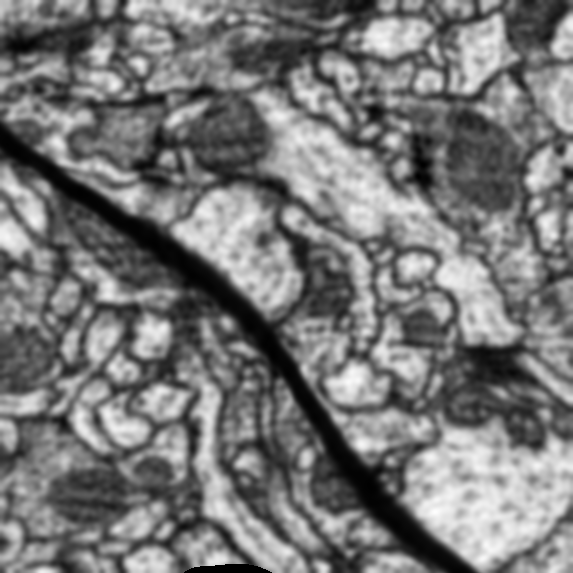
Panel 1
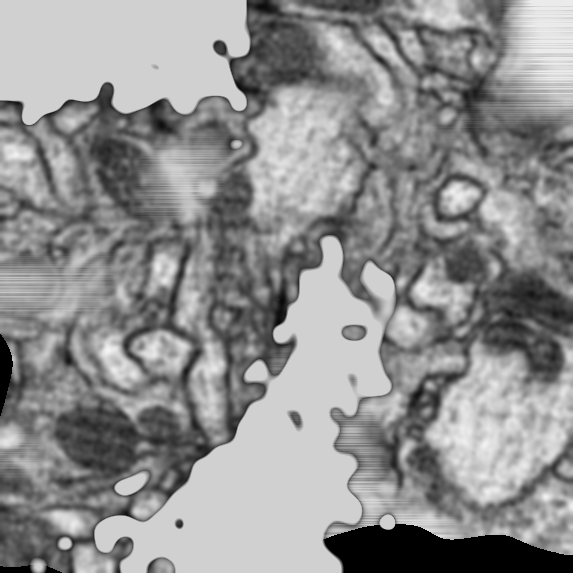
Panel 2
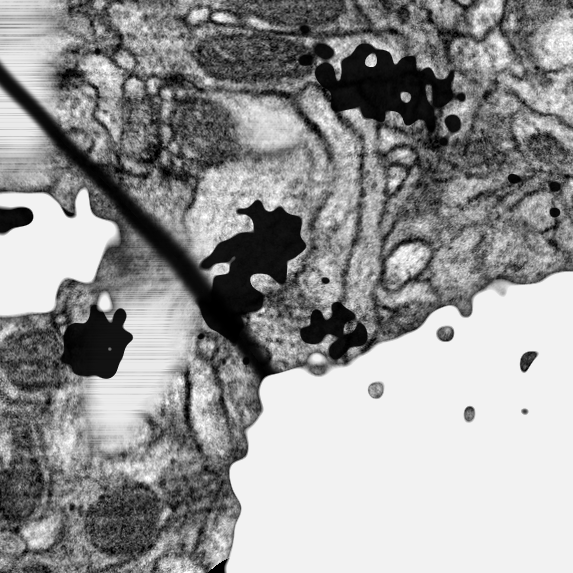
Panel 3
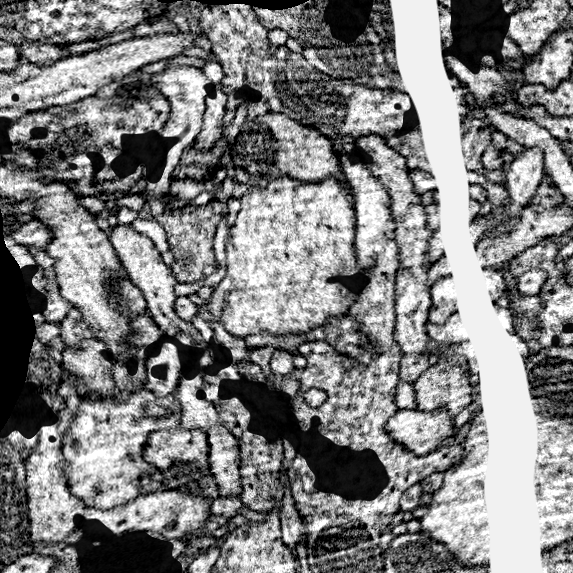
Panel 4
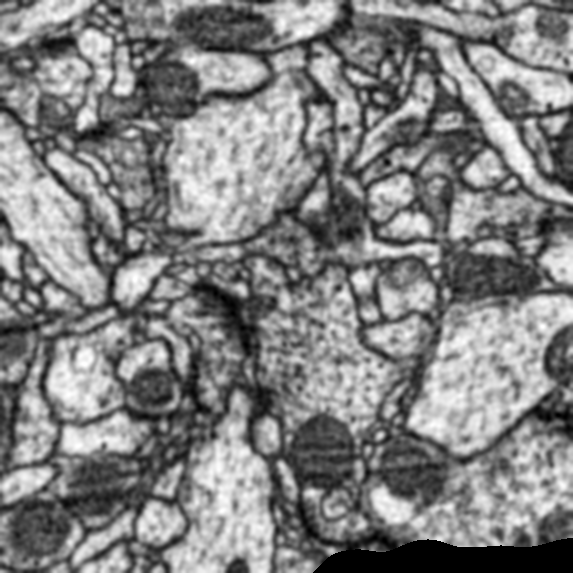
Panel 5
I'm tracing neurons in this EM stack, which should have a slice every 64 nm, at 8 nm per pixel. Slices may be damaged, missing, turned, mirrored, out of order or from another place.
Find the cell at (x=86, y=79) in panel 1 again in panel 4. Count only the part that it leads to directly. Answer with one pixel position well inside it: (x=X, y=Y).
(x=187, y=86)

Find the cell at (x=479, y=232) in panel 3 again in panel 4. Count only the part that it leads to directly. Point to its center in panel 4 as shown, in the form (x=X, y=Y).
(x=530, y=283)

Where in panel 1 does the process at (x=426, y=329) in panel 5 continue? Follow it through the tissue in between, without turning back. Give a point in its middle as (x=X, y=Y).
(x=355, y=384)

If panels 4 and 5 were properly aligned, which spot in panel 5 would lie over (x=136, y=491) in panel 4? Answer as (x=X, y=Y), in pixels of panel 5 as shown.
(x=107, y=407)

